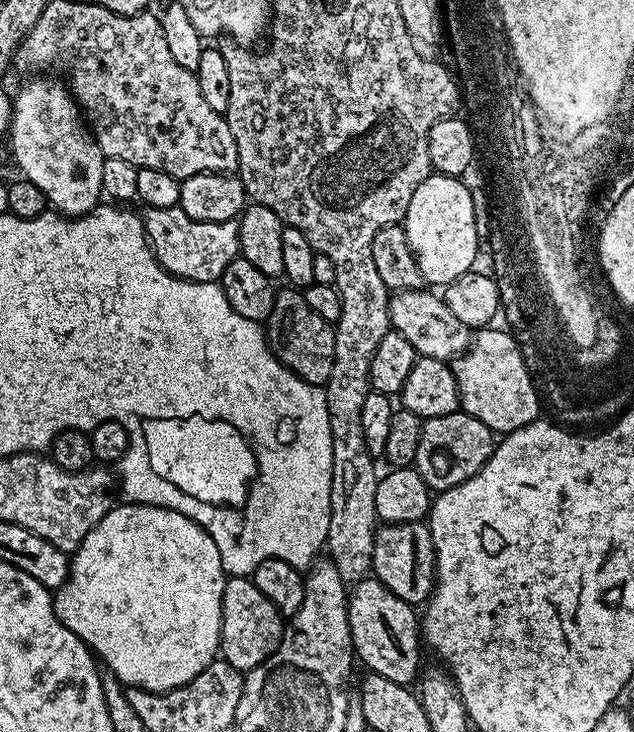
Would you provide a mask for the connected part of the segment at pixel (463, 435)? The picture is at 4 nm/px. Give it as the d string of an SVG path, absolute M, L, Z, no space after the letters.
M457 410L441 416L430 416L423 421L423 426L414 467L433 493L439 494L466 482L492 456L492 429L468 412Z

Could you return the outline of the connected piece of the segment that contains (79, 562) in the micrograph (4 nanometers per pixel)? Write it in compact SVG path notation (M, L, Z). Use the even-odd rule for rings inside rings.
M124 502L124 505L113 506L107 514L93 526L91 532L76 549L70 560L68 581L55 589L52 605L59 618L68 629L87 644L97 661L121 684L130 688L145 688L151 692L169 692L186 682L190 682L211 660L217 659L220 650L220 623L222 622L222 594L226 573L222 566L222 558L218 554L218 546L214 546L214 538L204 529L198 527L190 518L170 508L157 508L151 504Z

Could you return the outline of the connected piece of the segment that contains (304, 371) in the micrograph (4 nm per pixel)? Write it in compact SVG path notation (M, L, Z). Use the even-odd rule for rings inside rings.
M284 286L284 289L276 292L276 301L272 303L272 312L266 321L266 339L280 363L300 379L320 386L330 378L336 334L329 321L310 310L303 291Z

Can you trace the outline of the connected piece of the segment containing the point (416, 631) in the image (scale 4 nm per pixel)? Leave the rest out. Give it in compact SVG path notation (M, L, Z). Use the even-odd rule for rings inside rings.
M365 578L351 585L348 594L348 625L355 659L359 663L361 660L367 671L377 672L382 674L382 678L390 678L390 682L405 686L417 679L421 667L422 632L418 627L418 612L413 605L402 602L398 594L390 594L382 582Z

